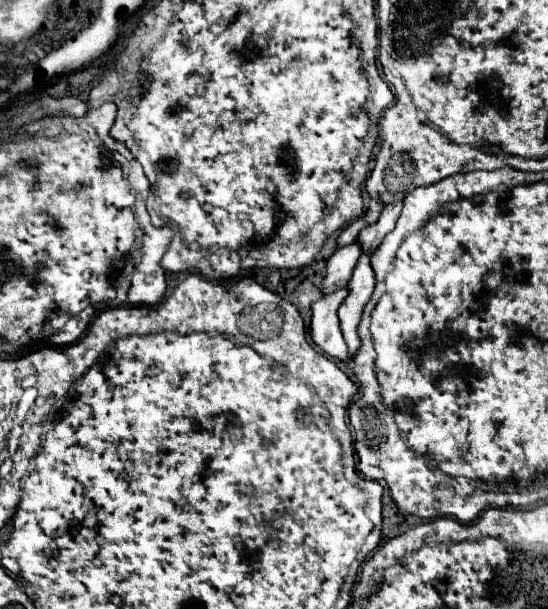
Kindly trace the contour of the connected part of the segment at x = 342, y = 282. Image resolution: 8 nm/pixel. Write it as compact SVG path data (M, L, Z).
M354 240L352 244L346 244L338 248L330 258L328 258L328 272L322 284L322 294L330 294L332 290L338 290L340 286L346 286L350 282L352 270L362 254L360 242Z

